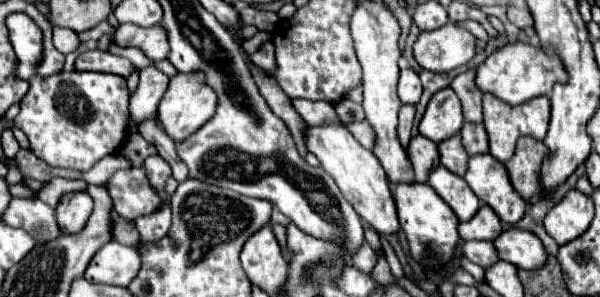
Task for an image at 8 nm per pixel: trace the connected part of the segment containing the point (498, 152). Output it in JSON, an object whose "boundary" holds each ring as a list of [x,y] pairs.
{"boundary":[[[490,93],[484,95],[484,127],[490,139],[490,155],[502,163],[506,163],[512,157],[518,137],[530,135],[542,141],[544,133],[548,131],[548,121],[550,121],[550,99],[548,97],[536,97],[536,101],[532,99],[522,105],[512,107],[504,101],[498,101],[498,97],[492,97]]]}

